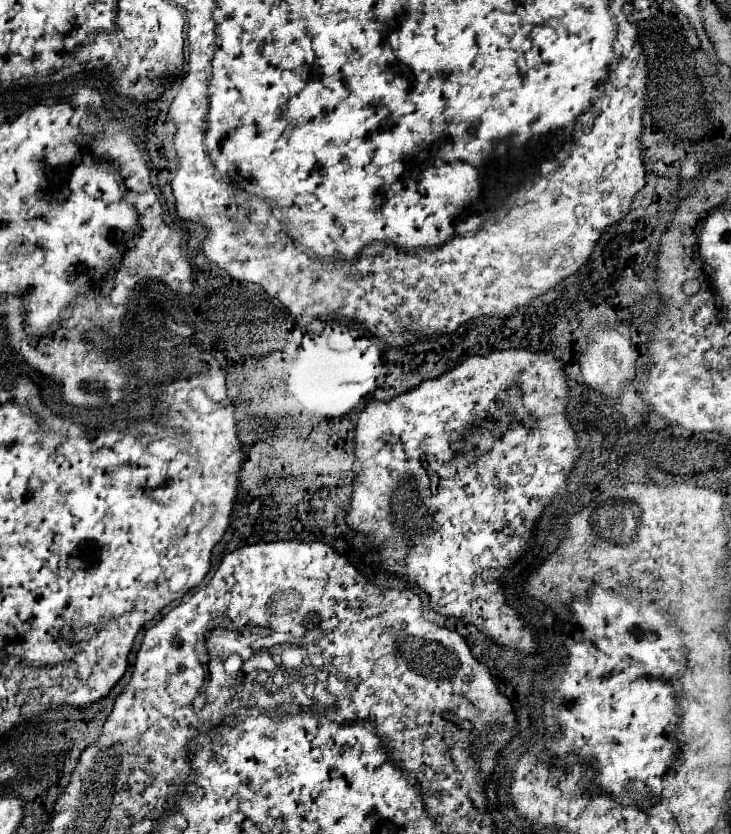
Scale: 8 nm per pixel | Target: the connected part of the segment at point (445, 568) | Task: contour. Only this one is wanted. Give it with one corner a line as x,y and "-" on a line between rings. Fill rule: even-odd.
525,349
493,351
485,357
469,357
441,377
423,381
413,391
387,403
371,399
355,427
357,477
353,483
351,509
345,521
357,531
373,535
375,543
381,547
383,567
421,585
421,589
429,593
431,607
437,613
461,617
485,635
491,635
497,643
523,653
535,651
533,629
507,607
499,579
529,547
535,519
543,513
543,507
551,503
555,495
565,493
567,473
573,469
575,457
579,455
575,433
565,417
567,391
563,363
553,355
531,353
-
487,417
495,419
495,435
503,435
501,439
493,441
485,451
473,447
473,443
469,445
469,441
459,441
459,435
471,425
483,423
-
405,477
413,477
423,503
429,507
429,513
435,515
433,529
429,529
427,535
421,535
413,547
411,537
405,537
403,531
393,525
389,513
391,493

